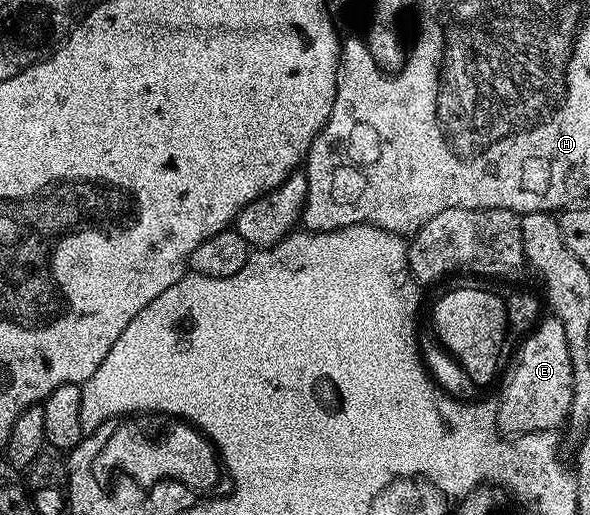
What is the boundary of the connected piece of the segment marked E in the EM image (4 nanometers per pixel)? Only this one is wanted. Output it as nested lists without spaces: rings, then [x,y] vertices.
[[[545,316],[524,337],[516,347],[516,353],[508,363],[509,371],[500,379],[501,402],[497,407],[497,428],[502,435],[535,434],[538,430],[556,431],[561,421],[569,418],[571,396],[573,395],[573,369],[571,368],[571,352],[567,350],[567,332],[563,332],[563,324],[559,319]]]

